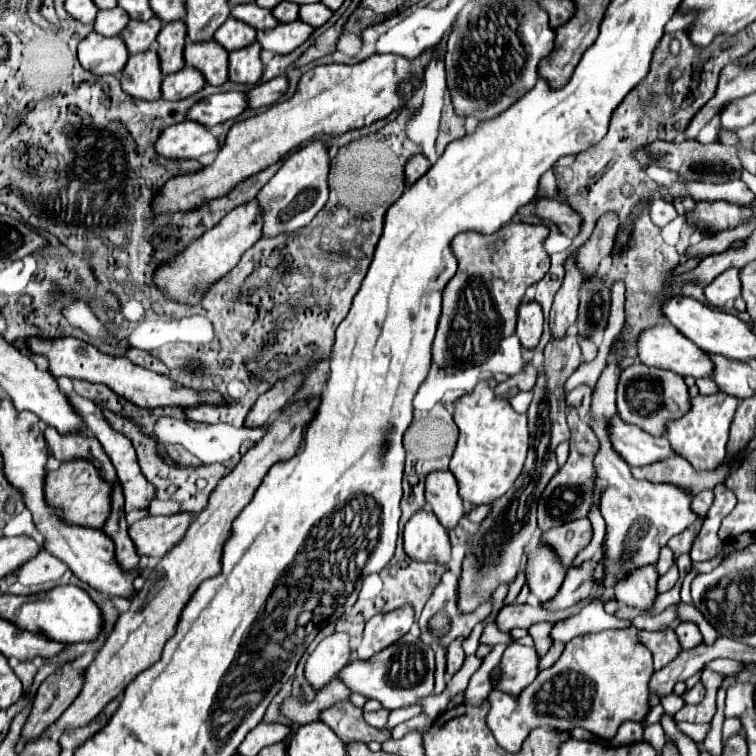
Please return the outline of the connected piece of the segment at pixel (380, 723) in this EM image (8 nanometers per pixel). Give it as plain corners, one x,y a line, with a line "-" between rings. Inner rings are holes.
380,709
380,711
372,711
372,713
364,713
364,719
372,727
386,727
388,715
390,715
388,709

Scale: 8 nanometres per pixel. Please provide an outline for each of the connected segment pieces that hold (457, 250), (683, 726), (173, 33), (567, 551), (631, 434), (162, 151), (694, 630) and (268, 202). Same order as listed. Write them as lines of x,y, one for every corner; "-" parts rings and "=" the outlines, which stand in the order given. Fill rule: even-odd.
510,223
490,237
476,235
474,231
466,231
454,237
452,253
458,261
458,271
444,289
442,317
440,317
438,331
432,343
432,363
438,365
440,371
444,371
446,375
454,375
458,371
484,365
488,357
494,355
494,351
500,347
500,339
514,333
516,311
518,311
518,305
522,303
526,287
540,281
550,269
550,259
542,247
546,237
548,237
548,227
542,223
536,223
536,225
534,223
-
500,239
504,241
504,245
496,253
490,253
486,247
=
676,721
676,727
678,727
682,733
686,733
688,737
692,737
696,743
700,743
700,741
706,737
706,733
708,733
710,723
704,723
704,725
692,725
692,723
684,723
684,721
=
172,21
166,23
162,27
162,31
158,33
158,57
160,57
160,69
162,75
170,75
176,73
184,67
184,23
182,21
=
576,519
572,523
564,523
560,527
554,527
552,531
546,531
540,541
546,543
558,557
558,561
564,567
570,567
576,555
590,543
592,539
592,525
590,519
=
620,417
612,419
612,443
616,451
632,467
652,465
674,457
674,449
666,437
652,437
636,425
624,423
=
182,121
160,133
154,143
154,151
164,157
200,159
206,153
218,149
218,139
196,121
=
680,623
676,627
676,635
684,649
692,649
692,647
696,647
696,643
702,643
702,633
698,631
698,627
694,623
=
312,141
310,145
304,145
282,163
278,173
256,197
262,215
262,239
272,239
280,233
294,233
306,227
316,217
316,213
328,201
328,169
330,161
322,141

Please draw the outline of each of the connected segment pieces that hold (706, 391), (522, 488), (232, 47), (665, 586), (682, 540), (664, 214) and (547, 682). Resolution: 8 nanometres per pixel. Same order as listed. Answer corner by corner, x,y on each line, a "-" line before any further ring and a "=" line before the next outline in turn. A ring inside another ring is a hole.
702,377
702,379
696,379
696,385
700,389
702,395
712,395
712,393
720,393
718,385
710,379
710,377
=
564,335
560,339
550,339
544,349
544,361
540,365
540,375
532,389
532,403
528,407
528,429
530,429
530,449
524,463
524,471
508,491
496,503
492,503
490,515
482,521
480,533
470,541
468,553
462,563
460,575
460,611
474,611
482,601
492,599
494,589
500,583
512,583
520,571
524,547
530,535
536,531
536,503
548,479
558,471
554,449
558,443
570,439
566,425
566,401
564,401
564,381
580,365
580,347
574,335
=
228,19
216,33
214,41
220,43
226,51
236,51
242,47
248,47
256,39
256,29
248,27
246,23
240,23
238,19
=
672,567
666,575
660,575
660,577
658,577
658,581
656,581
656,591
658,591
658,593
666,593
666,591
670,591
670,589
674,587
676,579
678,579
678,569
=
702,521
694,523
688,531
680,533
680,535
676,535
676,537
672,537
672,539
668,541
668,547
670,547
670,549
672,549
672,553
674,553
674,559
676,559
678,555
682,555
682,553
688,553
688,551
690,551
692,539
694,539
694,537
696,537
696,533
700,531
700,525
702,525
=
654,199
654,201
650,203
650,219
652,219
652,223
658,225
658,227
664,227
666,223
674,221
676,215
678,215
678,213
676,213
674,205
668,203
668,201
664,201
664,199
=
636,627
605,630
594,635
574,637
570,643
566,643
560,659
550,669
544,669
542,673
538,673
534,683
530,683
522,691
520,699
512,699
510,695
500,695
500,691
492,691
488,695
490,711
488,711
486,723
494,733
498,745
514,755
522,749
522,741
536,727
548,727
548,729
584,727
590,733
598,735
600,739
612,739
622,721
644,719
644,711
648,711
648,675
652,675
650,669
654,669
652,653
648,651
646,645
640,643

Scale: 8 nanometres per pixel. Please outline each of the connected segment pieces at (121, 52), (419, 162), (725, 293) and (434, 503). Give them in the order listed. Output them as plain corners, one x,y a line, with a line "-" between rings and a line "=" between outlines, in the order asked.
90,33
78,45
78,61
86,71
92,71
94,75
120,73
128,61
128,51
120,37
=
414,155
406,165
406,187
414,185
428,169
430,169
430,165
424,159
424,155
=
728,269
720,273
706,289
706,301
714,307
724,307
728,299
736,299
740,295
740,279
738,279
740,269
=
434,471
426,477
426,501
448,531
466,515
464,501
458,493
458,481
450,471

